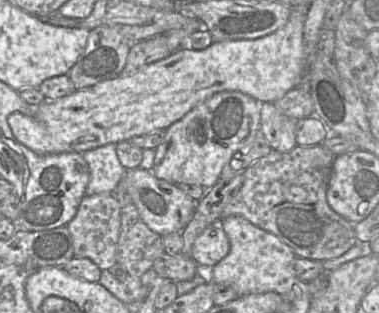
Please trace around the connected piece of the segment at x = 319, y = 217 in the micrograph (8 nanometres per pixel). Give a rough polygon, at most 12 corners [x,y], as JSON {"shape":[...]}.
{"shape":[[323,143],[272,150],[245,170],[221,219],[242,216],[299,258],[358,241],[327,202]]}

